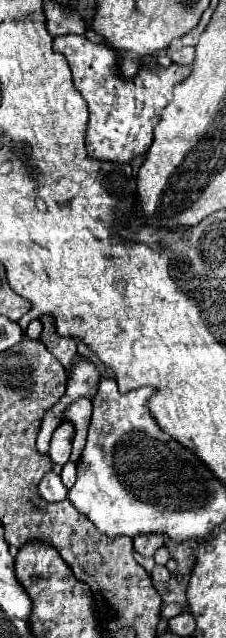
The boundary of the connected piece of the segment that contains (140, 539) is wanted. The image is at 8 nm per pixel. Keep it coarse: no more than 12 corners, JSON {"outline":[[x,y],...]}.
{"outline":[[137,535],[133,545],[139,555],[153,557],[163,545],[161,535]]}

